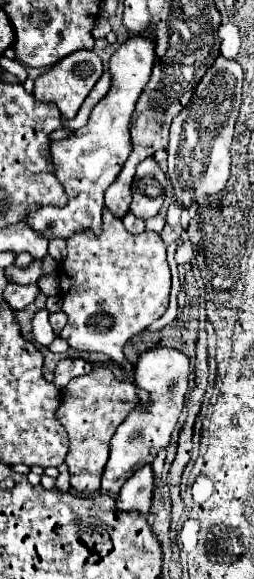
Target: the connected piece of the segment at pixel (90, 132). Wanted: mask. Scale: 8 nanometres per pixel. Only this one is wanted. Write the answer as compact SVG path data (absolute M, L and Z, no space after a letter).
M149 24L145 32L131 34L111 56L109 74L111 74L111 88L105 98L93 108L89 122L79 128L71 138L55 140L51 144L51 156L55 166L55 176L63 184L69 202L65 208L41 208L29 214L27 224L47 238L61 236L69 238L77 230L101 230L101 210L103 210L103 194L107 186L117 178L121 166L125 164L131 152L131 138L129 138L129 120L133 114L133 106L149 82L149 74L155 62L155 26Z

